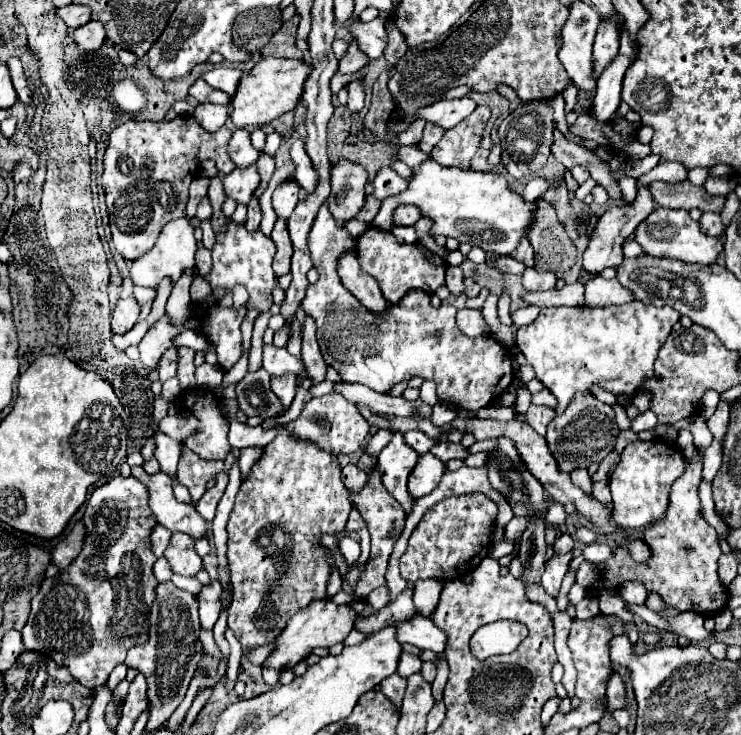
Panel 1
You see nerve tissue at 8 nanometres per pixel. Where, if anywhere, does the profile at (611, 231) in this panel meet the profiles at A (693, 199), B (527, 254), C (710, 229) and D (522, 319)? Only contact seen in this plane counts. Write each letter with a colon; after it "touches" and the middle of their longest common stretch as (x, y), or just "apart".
A: touches (652, 195)
B: apart
C: apart
D: apart

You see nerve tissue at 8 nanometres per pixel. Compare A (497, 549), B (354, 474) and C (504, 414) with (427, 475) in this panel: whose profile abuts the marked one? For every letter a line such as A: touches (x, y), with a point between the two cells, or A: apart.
A: apart
B: apart
C: apart

